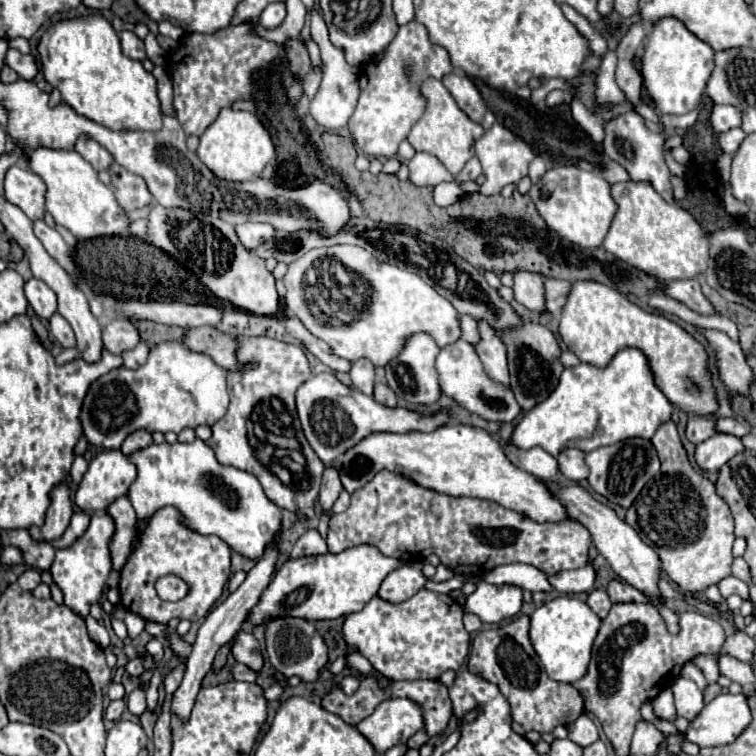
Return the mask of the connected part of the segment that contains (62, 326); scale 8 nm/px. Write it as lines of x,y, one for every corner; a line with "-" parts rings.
55,313
51,319
49,319
49,331
51,331
51,335
59,341
59,345
61,347
75,347
75,335
73,335
73,329
71,329
71,325
59,315
59,313

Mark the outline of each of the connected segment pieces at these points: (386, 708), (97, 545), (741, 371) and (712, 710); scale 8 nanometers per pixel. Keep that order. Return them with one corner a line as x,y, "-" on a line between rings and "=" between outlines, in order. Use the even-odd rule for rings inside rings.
389,699
383,701
373,715
365,717
357,729
369,739
379,755
385,755
397,743
407,743
407,739
423,729
423,715
417,703
409,699
=
93,513
87,531
67,549
55,551
55,561
51,567
51,575
55,583
61,587
65,605
81,617
89,615
93,603
97,603
103,595
107,575
111,571
111,537
115,533
115,521
109,513
=
701,331
711,347
717,351
717,365
719,365
719,377
725,383
725,387
733,395
749,395
751,381
755,379
751,367
745,361
745,355
741,347
729,339
723,331
=
723,693
719,697
715,697
711,703
707,703
701,709
701,715
697,715
697,719
693,719
685,731
685,739
699,745
699,747
717,747
717,745
727,745
733,743
737,739
737,735
741,735
741,731
751,723
751,711
747,705
747,697
745,695
731,695
731,693

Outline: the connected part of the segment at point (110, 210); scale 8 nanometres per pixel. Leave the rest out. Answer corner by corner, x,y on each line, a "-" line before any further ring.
39,147
31,153
29,167
47,183
47,211
53,215
57,225
63,225
75,237
95,239
129,229
129,219
125,211
121,211
117,199
113,199
113,191
99,181
97,171
85,163
77,151

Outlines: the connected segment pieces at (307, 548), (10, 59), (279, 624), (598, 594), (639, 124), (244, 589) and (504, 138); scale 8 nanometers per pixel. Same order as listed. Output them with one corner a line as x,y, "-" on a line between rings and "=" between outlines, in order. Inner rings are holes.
311,529
307,531
305,535
299,537
299,541
295,543
293,551
291,551
291,557
303,557
303,555
323,555
327,553
327,543
325,539
319,535
319,531
=
9,49
7,51
7,57
5,57
5,63
11,69
15,69
19,73
19,77
23,77
23,79
35,79
35,75
39,73
37,61
35,61
35,57
31,53
29,55
23,55
17,49
=
295,617
273,619
265,627
265,637
267,637
267,657
277,673
281,673
285,679
297,675
301,681
307,683
319,679
319,673
327,665
329,657
327,657
327,645
323,643
313,623
=
591,591
589,593
589,597
587,597
587,605
601,617
601,619
605,619
605,615
609,613
609,609
611,609
611,599
607,597
607,593
605,591
=
635,111
615,115
603,127
605,127
605,139
603,139
605,155
609,159
617,161
621,167
625,167
633,181
649,181
663,199
673,201
673,189
671,189
671,183
669,183
671,171
667,169
665,159
663,159
663,141
665,141
665,137
657,135
657,133
651,133
645,125
645,119
=
271,547
271,549
267,549
265,555
257,561
257,565
247,573
247,579
239,585
239,589
233,591
233,593
229,593
229,597
227,597
223,603
219,603
217,607
213,607
213,609
209,611
209,615
205,617
205,621
203,621
203,625
201,625
201,629
199,629
199,633
197,633
197,639
195,639
195,643
193,643
193,651
191,651
191,655
189,655
189,659
187,659
185,677
183,677
179,689
175,691
173,703
171,703
171,713
175,713
177,717
181,717
183,721
185,721
185,719
189,717
189,713
191,713
195,695
197,695
197,691
201,689
201,679
203,679
205,673
211,669
213,659
215,659
215,653
219,651
221,645
225,645
227,641
231,641
231,639
237,635
237,631
239,631
241,625
245,623
247,613
249,613
251,607
257,603
257,599
259,599
259,595
263,593
263,589
269,585
271,575
273,575
273,571
275,571
275,561
277,561
277,549
=
495,123
489,131
485,131
485,135
475,143
475,151
481,161
483,173
487,177
487,181
479,189
479,193
483,193
483,195
497,195
505,185
511,185
511,183
517,185
527,175
527,167
535,157
531,147
525,141
515,137
509,129
505,129
499,123

